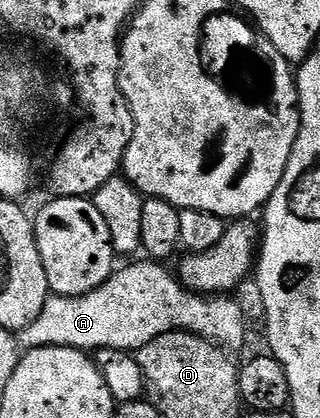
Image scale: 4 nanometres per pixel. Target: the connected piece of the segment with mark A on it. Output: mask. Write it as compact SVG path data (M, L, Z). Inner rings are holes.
M144 258L141 264L128 264L125 268L117 267L102 286L90 290L90 294L81 296L49 295L46 306L42 306L42 314L30 322L18 334L21 349L29 348L78 348L81 350L122 350L135 353L137 348L146 346L154 338L167 332L192 332L225 350L240 348L244 344L244 312L240 304L228 294L201 294L191 292L184 287L175 275L167 272L165 265Z

